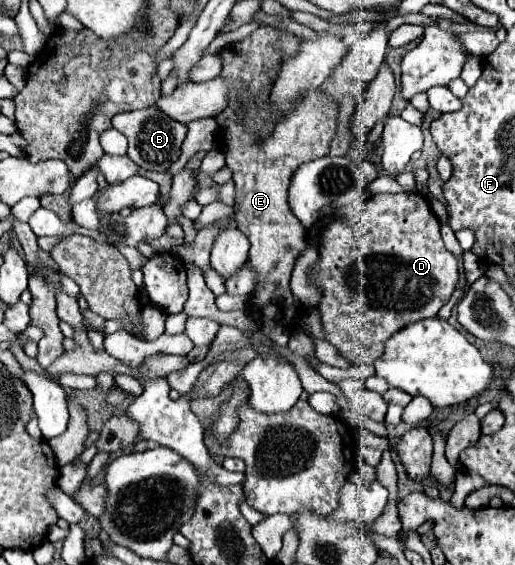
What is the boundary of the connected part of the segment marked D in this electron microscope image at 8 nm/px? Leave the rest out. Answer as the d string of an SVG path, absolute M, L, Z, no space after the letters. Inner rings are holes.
M382 193L382 195L374 195L370 199L353 202L351 205L339 209L332 223L326 225L326 229L322 231L318 261L310 269L310 283L322 291L322 299L318 303L318 313L320 313L320 321L322 321L324 339L328 343L332 343L338 349L338 353L354 365L362 365L362 363L372 365L374 359L380 355L380 349L384 349L384 341L392 333L396 333L396 329L402 329L404 325L418 321L418 319L424 319L424 317L434 317L440 311L440 307L444 303L448 303L448 299L452 297L458 279L460 279L458 259L444 247L438 217L432 213L430 203L422 193Z

